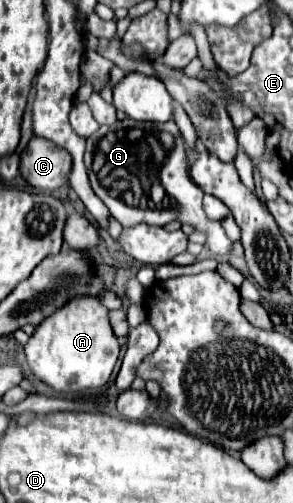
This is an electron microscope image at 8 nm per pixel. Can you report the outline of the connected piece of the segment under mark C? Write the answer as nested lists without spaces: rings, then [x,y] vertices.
[[[33,136],[21,152],[19,172],[33,188],[53,192],[69,180],[71,154],[45,138]]]

